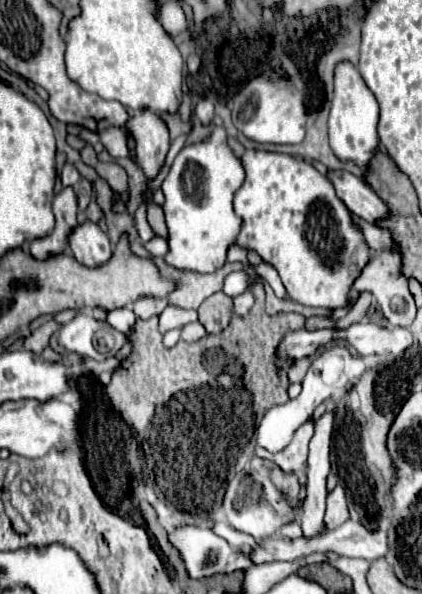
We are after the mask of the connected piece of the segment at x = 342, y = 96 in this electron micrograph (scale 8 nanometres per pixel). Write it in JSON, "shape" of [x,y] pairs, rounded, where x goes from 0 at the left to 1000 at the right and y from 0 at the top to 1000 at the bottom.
{"shape":[[[808,101],[794,111],[789,141],[794,141],[794,158],[789,158],[784,192],[780,192],[780,242],[784,242],[789,256],[799,259],[799,266],[836,269],[855,283],[865,283],[874,266],[884,263],[884,253],[898,249],[893,168],[884,165],[884,155],[865,145],[851,118],[827,101]]]}

